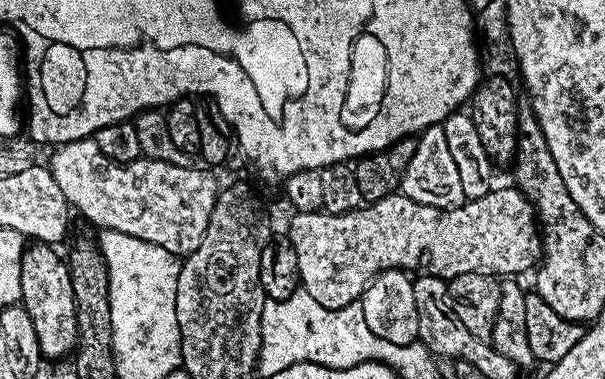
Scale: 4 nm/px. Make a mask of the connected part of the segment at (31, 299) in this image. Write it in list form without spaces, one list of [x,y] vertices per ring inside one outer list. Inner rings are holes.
[[[33,242],[26,247],[21,259],[20,303],[30,315],[39,338],[39,350],[49,362],[57,362],[60,356],[68,357],[77,346],[77,323],[75,322],[75,290],[71,290],[71,274],[66,257],[57,253],[52,244]]]

